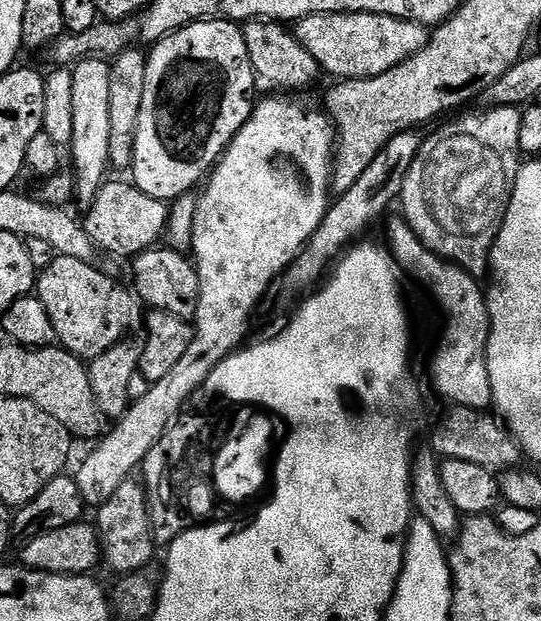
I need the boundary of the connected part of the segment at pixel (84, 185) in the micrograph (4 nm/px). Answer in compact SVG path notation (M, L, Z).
M91 57L88 59L79 59L73 64L72 72L74 76L70 79L70 89L72 95L68 101L74 109L74 136L71 137L68 144L68 155L74 158L74 168L72 174L76 180L76 199L82 202L82 205L88 205L96 197L96 193L102 187L107 178L106 167L111 166L110 162L110 73L112 67L105 58Z

